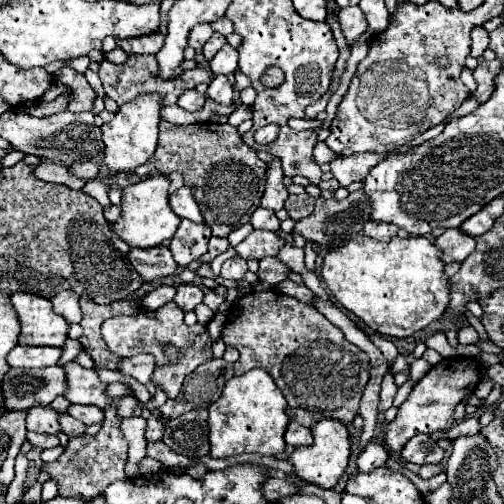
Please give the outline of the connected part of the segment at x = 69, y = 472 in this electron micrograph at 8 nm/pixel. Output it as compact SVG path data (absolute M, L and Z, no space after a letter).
M106 408L106 418L102 430L94 436L78 436L70 438L68 448L60 456L60 460L44 464L42 468L54 478L60 488L60 496L76 496L84 500L92 500L100 496L112 482L126 478L124 464L126 464L126 450L128 442L118 428L120 418L116 416L114 408Z

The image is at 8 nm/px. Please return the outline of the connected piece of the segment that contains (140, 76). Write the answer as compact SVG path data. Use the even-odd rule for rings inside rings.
M128 56L126 64L118 66L118 64L112 64L108 60L102 60L100 62L100 80L104 84L104 90L106 90L106 96L114 98L118 104L126 102L126 100L132 100L134 96L142 94L142 92L162 92L162 104L168 106L168 104L176 104L178 96L184 92L184 90L190 90L194 86L198 86L200 82L208 82L210 80L210 74L206 70L202 70L200 66L196 70L186 70L178 80L174 82L166 82L166 80L158 80L152 76L156 66L156 58L154 56Z

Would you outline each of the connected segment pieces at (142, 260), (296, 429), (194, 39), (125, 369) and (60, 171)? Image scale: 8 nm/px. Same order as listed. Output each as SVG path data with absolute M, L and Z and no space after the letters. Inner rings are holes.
M154 246L146 250L132 248L132 252L128 254L128 260L132 262L132 266L142 276L144 282L172 276L178 268L178 264L174 264L172 252L166 246Z
M290 422L288 424L288 430L286 430L286 434L284 434L284 438L286 438L286 444L290 444L290 446L310 446L312 444L312 434L310 434L310 430L308 428L304 428L304 426L300 426L298 422Z
M200 24L200 26L196 26L196 28L192 28L192 32L190 32L190 46L192 48L196 48L196 50L202 50L202 46L204 46L204 42L212 36L212 26L210 24Z
M138 354L130 358L122 358L118 364L118 370L126 376L136 378L138 382L146 384L150 378L150 372L154 372L154 358L150 354Z
M42 162L42 164L38 164L36 174L38 174L38 176L42 176L42 180L66 184L66 186L68 186L68 188L72 188L72 190L84 188L84 184L88 182L88 180L76 178L76 176L74 176L74 174L72 174L68 168L60 166L60 164L50 164L50 162Z

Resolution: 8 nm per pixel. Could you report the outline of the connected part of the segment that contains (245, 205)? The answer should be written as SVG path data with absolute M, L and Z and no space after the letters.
M162 120L154 162L150 160L148 164L138 166L136 174L146 178L146 170L156 170L162 176L180 172L184 176L184 184L194 188L194 200L200 206L202 216L206 216L206 226L210 226L214 236L226 238L232 230L246 224L254 210L260 206L268 168L258 158L254 148L242 144L238 130L230 124L206 122L174 126Z

